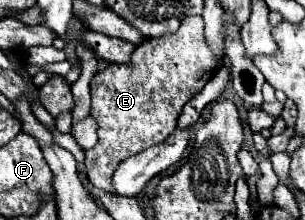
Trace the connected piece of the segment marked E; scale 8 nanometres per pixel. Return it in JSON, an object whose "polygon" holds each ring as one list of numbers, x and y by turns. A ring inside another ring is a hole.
{"polygon":[[187,16,175,34,151,38,139,44,129,64,109,64,91,80,91,114,99,124,97,144,85,152,89,182,105,192,113,192,111,178,117,166,129,156,159,144,175,128,183,106,203,90,215,76,217,60,203,36,201,16]]}

